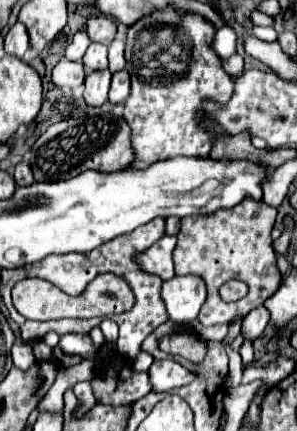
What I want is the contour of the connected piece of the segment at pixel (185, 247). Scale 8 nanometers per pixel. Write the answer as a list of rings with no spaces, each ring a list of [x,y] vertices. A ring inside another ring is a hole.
[[[245,200],[239,204],[239,208],[231,208],[229,212],[215,212],[215,216],[181,218],[181,230],[177,234],[177,246],[173,252],[175,274],[195,274],[205,280],[207,300],[199,312],[199,322],[203,326],[229,324],[235,316],[247,316],[249,310],[261,306],[269,296],[275,294],[281,284],[271,240],[275,218],[275,208],[255,200]],[[233,278],[243,280],[249,286],[249,294],[245,300],[227,304],[219,296],[219,286]]]

